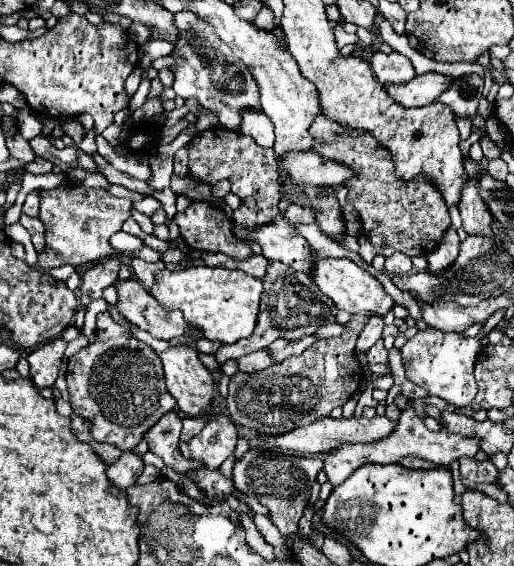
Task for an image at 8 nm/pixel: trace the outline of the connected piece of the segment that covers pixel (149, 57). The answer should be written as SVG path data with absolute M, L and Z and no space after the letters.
M150 40L148 44L142 46L140 64L142 64L144 68L150 68L156 58L168 56L168 54L172 54L172 50L174 50L174 46L172 46L168 40Z

